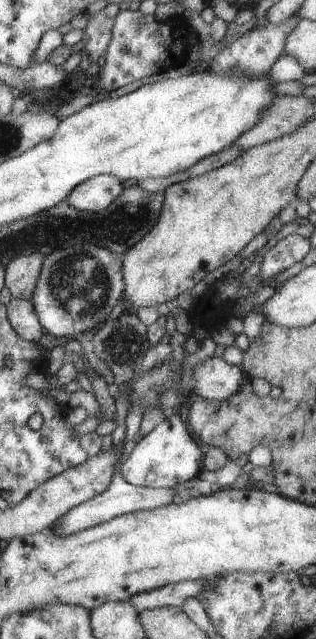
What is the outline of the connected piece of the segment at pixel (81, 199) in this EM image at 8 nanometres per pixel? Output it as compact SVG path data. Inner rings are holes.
M99 174L82 181L66 199L73 209L97 213L104 210L121 191L123 187L117 177Z

